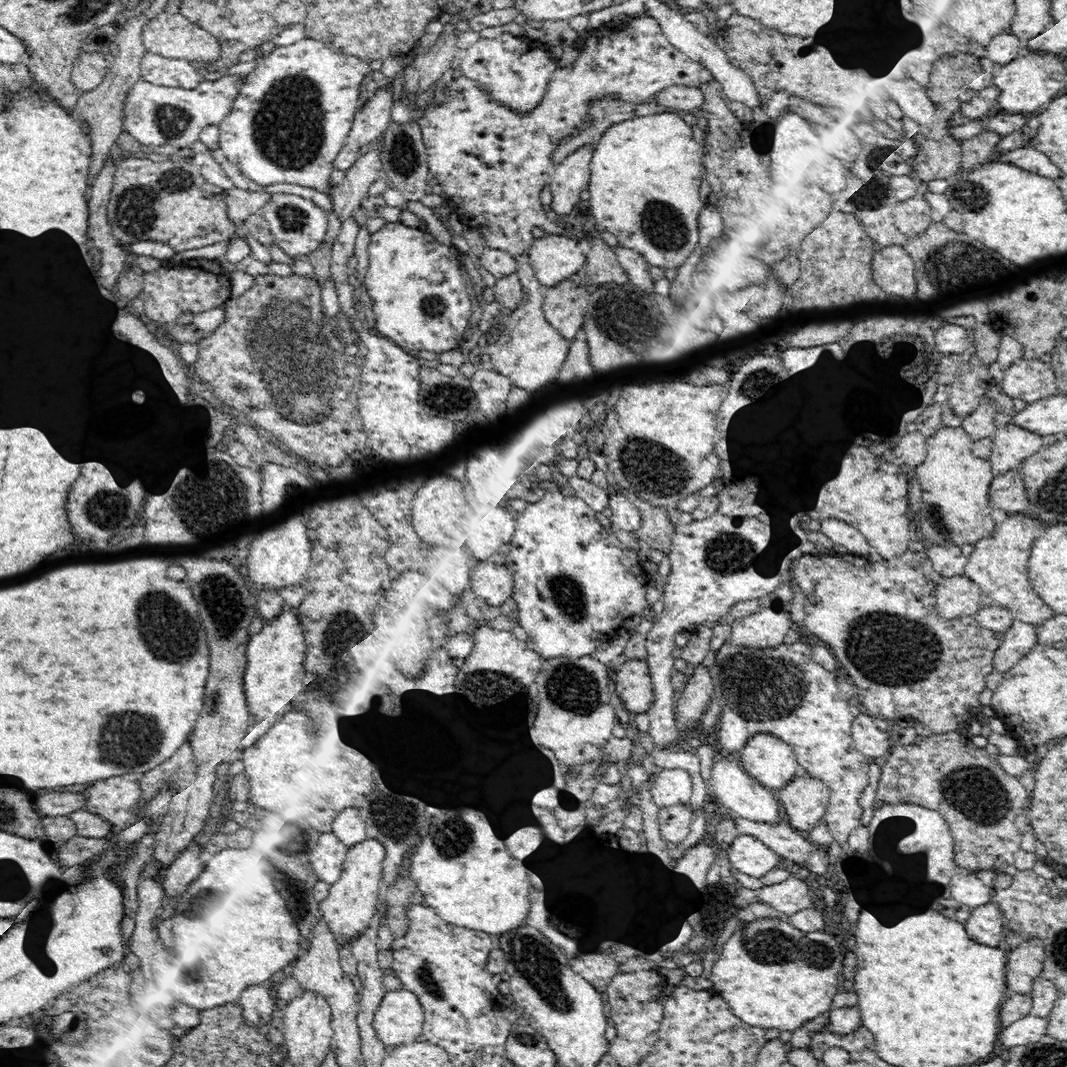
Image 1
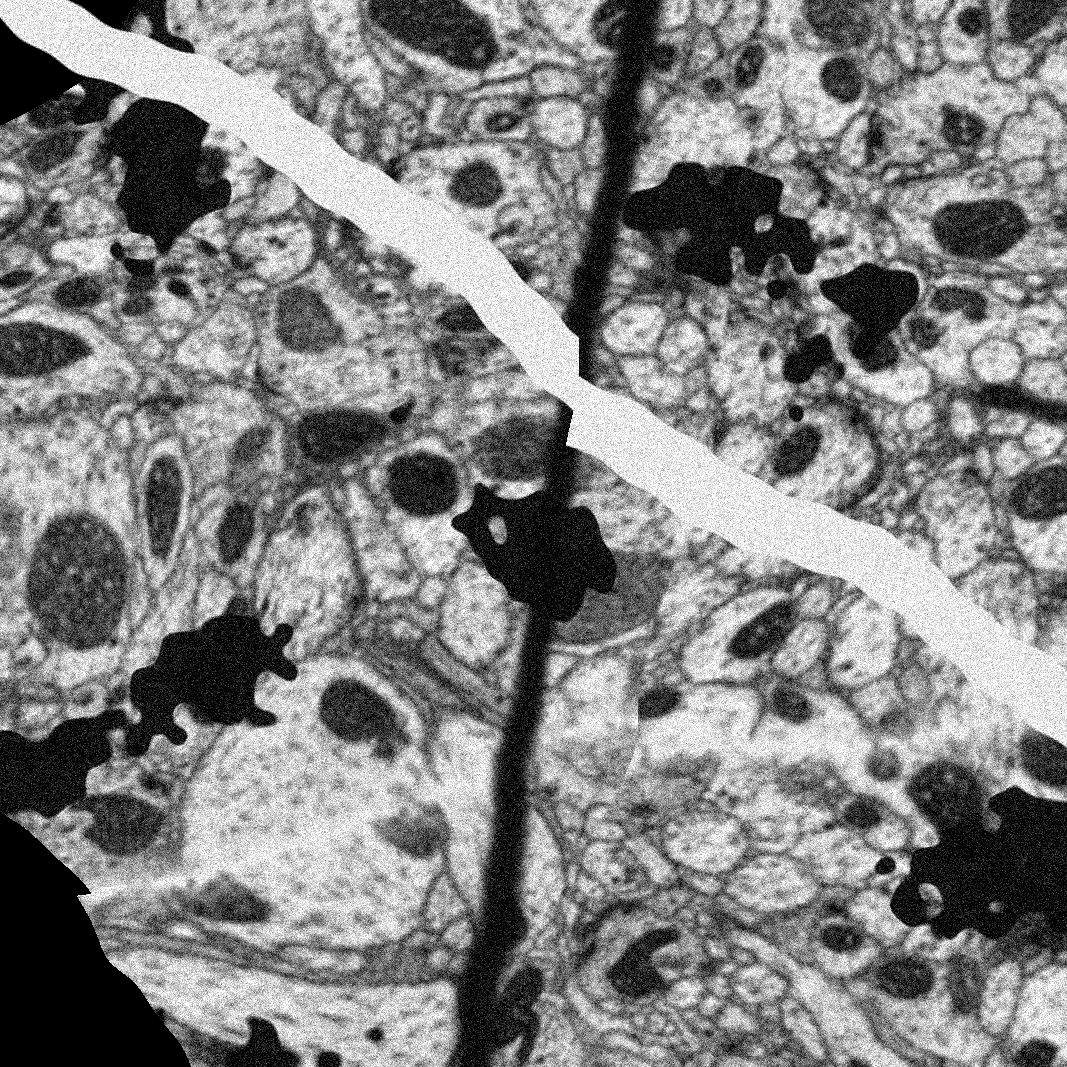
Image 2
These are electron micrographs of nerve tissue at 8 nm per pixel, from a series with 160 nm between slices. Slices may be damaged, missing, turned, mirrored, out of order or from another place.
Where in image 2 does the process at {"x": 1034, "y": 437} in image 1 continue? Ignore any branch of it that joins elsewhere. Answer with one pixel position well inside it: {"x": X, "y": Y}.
{"x": 963, "y": 40}

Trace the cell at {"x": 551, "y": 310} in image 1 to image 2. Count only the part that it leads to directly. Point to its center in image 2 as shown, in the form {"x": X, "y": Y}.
{"x": 597, "y": 150}

